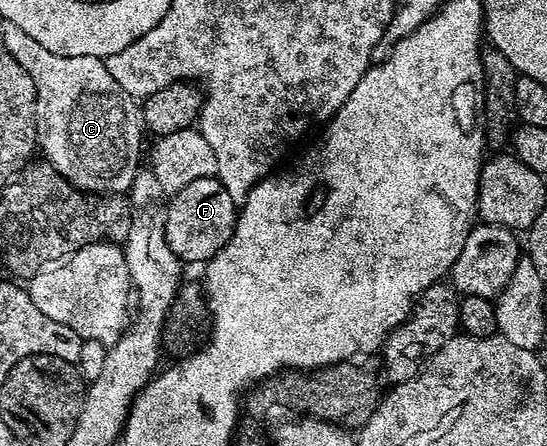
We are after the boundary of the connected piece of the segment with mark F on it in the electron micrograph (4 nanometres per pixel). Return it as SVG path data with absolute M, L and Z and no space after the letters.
M198 178L198 182L190 182L190 186L167 201L164 214L166 242L170 242L170 250L174 250L174 254L185 265L203 265L216 256L226 242L230 242L237 215L238 205L230 198L230 194L226 194L226 186L222 186L215 178Z

